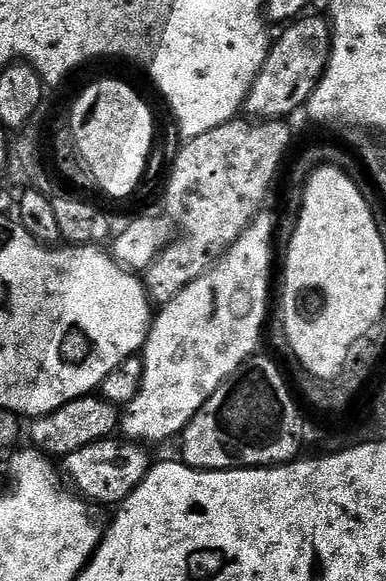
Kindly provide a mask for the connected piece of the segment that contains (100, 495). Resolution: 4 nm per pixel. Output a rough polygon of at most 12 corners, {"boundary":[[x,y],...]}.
{"boundary":[[89,443],[62,458],[70,488],[112,507],[142,483],[142,444]]}

